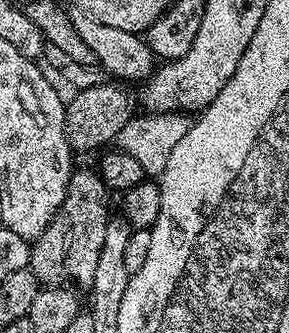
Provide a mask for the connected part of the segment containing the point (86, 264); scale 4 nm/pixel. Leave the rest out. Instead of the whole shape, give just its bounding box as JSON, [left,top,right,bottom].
[28,170,112,288]

